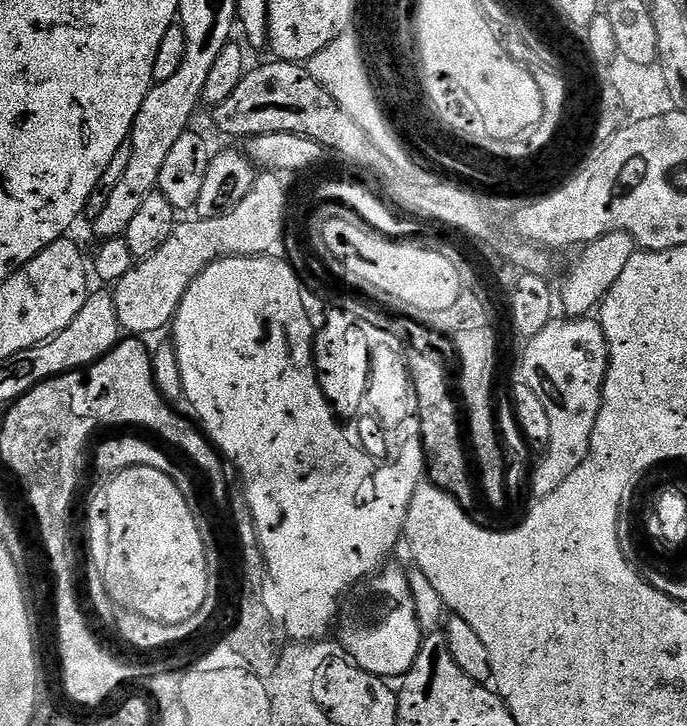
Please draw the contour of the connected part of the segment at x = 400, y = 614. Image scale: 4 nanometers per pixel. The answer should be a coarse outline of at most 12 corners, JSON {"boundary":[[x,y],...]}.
{"boundary":[[405,569],[371,581],[369,620],[340,628],[347,659],[381,678],[412,671],[426,635]]}

